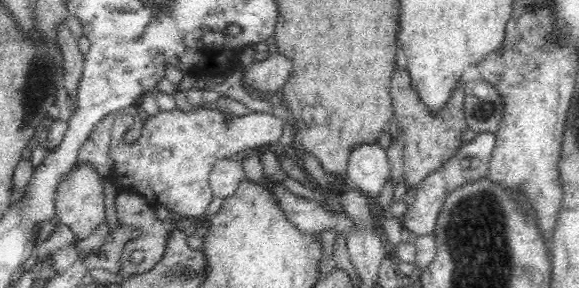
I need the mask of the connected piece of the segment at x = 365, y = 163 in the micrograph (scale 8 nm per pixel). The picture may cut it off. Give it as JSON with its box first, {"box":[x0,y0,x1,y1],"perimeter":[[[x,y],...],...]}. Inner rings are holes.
{"box":[347,144,390,201],"perimeter":[[[362,144],[352,150],[347,164],[349,185],[368,195],[373,201],[378,198],[390,179],[387,152],[379,144]]]}

